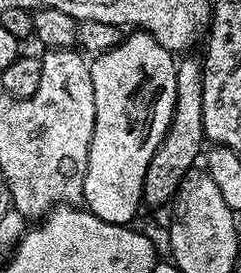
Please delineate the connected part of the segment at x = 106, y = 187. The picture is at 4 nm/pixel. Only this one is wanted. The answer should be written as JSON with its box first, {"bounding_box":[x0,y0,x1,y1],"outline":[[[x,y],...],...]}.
{"bounding_box":[83,30,176,225],"outline":[[[142,30],[124,35],[116,48],[100,52],[90,61],[95,129],[85,170],[83,204],[86,211],[105,222],[130,225],[135,207],[140,207],[145,170],[149,170],[149,162],[165,138],[175,109],[176,63],[165,46]]]}

